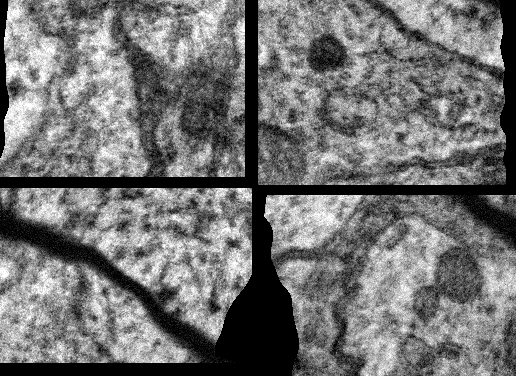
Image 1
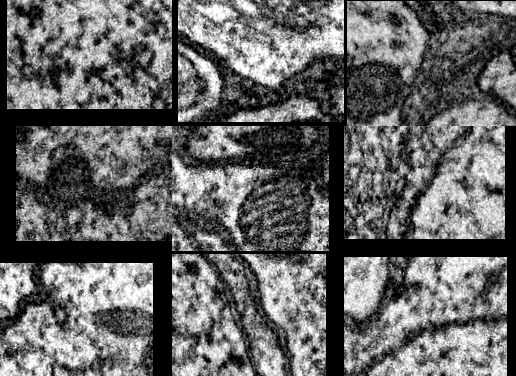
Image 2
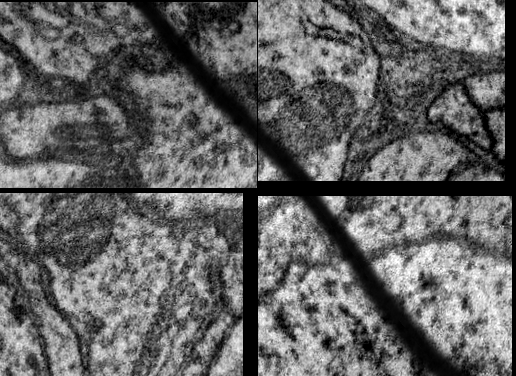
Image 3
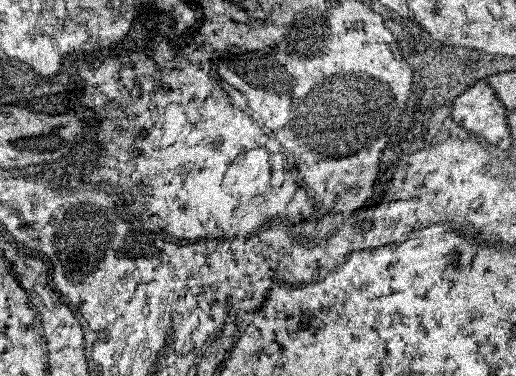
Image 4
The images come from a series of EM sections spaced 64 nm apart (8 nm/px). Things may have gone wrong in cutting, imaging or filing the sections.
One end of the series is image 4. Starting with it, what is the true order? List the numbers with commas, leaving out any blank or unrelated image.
4, 3, 2, 1

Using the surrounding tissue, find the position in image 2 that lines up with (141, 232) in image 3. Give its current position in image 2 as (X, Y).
(24, 219)

